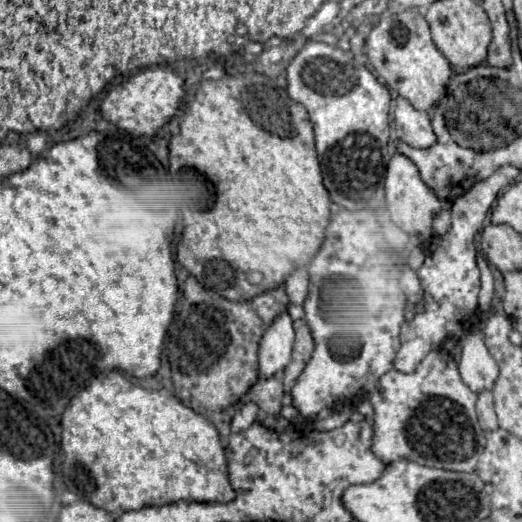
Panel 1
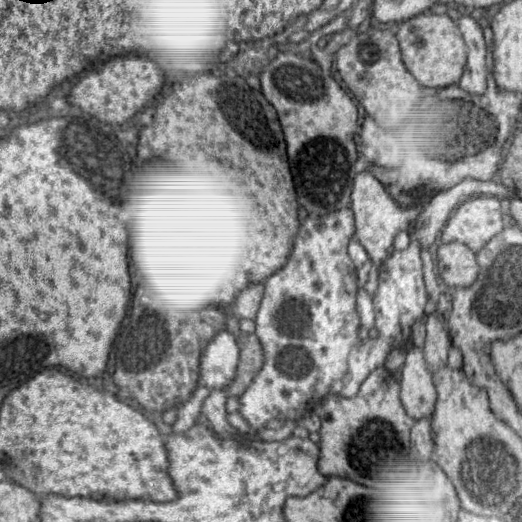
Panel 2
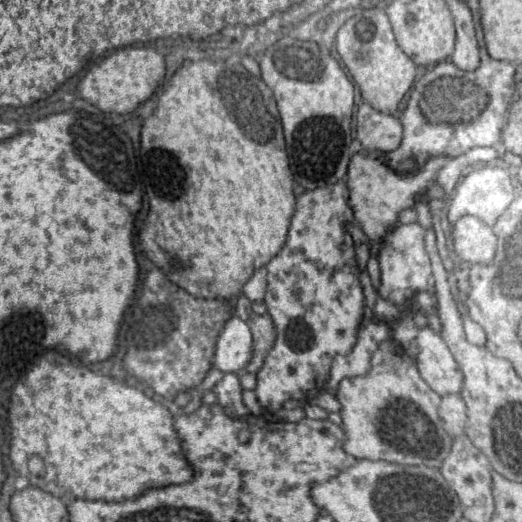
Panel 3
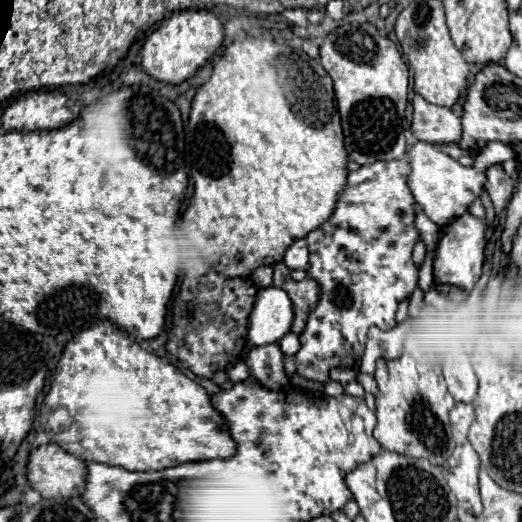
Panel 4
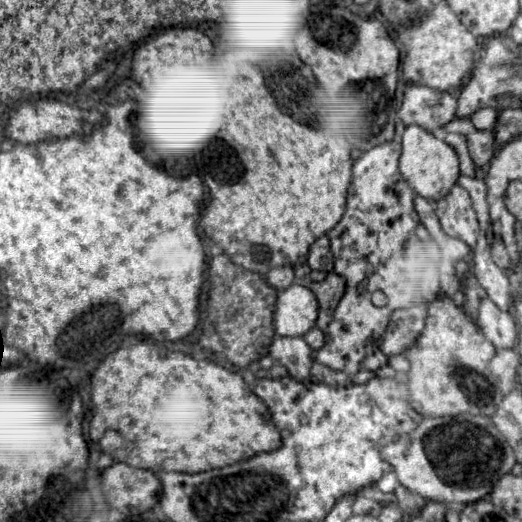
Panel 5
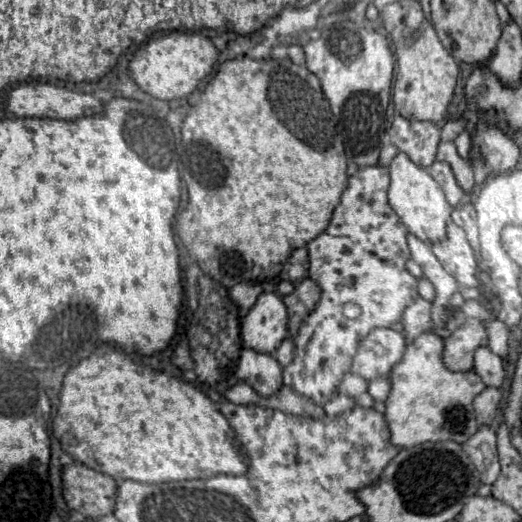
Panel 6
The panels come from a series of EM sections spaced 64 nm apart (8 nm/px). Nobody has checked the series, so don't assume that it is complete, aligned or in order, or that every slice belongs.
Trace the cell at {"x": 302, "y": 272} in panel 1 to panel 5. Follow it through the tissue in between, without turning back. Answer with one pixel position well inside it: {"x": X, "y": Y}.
{"x": 319, "y": 253}

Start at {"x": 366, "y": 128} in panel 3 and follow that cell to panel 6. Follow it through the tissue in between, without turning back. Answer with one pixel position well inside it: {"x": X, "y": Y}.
{"x": 420, "y": 140}

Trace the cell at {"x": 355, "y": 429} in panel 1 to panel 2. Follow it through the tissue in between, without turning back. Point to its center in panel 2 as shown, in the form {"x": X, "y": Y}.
{"x": 234, "y": 491}

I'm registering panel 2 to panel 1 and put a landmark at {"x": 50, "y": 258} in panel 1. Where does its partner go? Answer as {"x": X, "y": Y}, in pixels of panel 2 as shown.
{"x": 4, "y": 241}

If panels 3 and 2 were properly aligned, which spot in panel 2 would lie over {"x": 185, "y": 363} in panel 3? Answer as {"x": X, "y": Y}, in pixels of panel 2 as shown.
{"x": 172, "y": 381}

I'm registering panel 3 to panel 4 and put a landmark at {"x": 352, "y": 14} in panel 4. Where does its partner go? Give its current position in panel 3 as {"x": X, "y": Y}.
{"x": 290, "y": 30}

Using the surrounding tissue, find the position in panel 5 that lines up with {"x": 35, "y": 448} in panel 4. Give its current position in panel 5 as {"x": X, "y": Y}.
{"x": 98, "y": 469}

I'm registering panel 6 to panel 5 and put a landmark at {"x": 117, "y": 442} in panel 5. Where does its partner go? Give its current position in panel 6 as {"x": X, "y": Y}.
{"x": 76, "y": 440}

